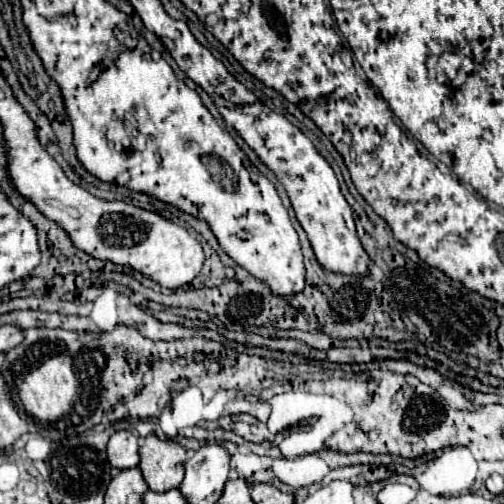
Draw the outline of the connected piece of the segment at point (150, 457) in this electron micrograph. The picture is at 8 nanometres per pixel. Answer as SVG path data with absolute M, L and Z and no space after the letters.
M148 435L140 443L140 471L150 491L170 491L184 479L186 449L176 441L160 441L156 435Z

